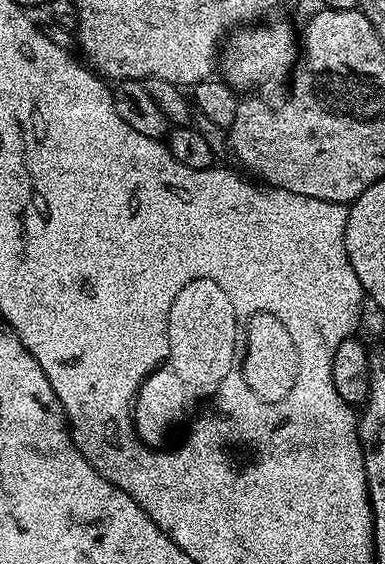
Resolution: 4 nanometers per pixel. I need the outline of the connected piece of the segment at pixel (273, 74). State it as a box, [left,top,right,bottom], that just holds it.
[221,22,297,92]

